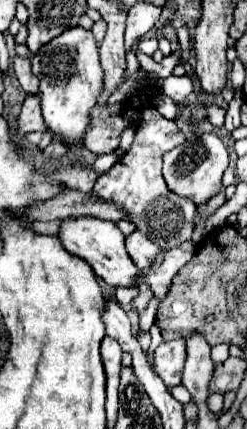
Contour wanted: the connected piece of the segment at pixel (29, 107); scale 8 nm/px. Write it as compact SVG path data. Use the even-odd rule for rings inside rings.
M27 95L21 113L17 117L17 137L19 141L33 131L45 131L45 121L41 117L41 105L37 95Z

